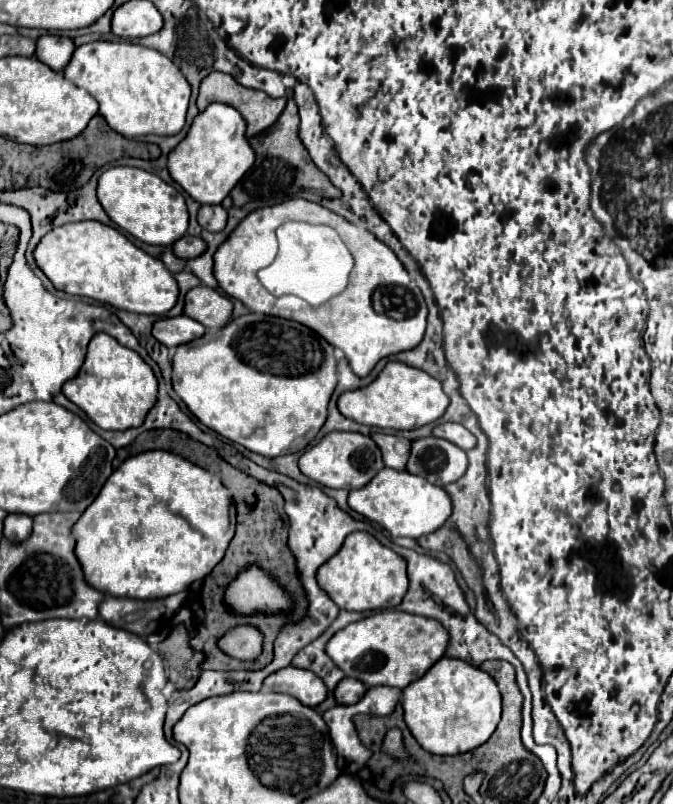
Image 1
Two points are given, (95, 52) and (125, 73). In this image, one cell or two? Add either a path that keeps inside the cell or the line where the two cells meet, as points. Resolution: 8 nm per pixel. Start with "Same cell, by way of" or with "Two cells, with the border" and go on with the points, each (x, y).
Same cell, by way of (110, 62)

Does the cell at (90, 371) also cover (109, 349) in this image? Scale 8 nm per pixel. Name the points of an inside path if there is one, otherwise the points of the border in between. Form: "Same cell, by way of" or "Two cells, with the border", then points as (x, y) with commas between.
Same cell, by way of (89, 363)

